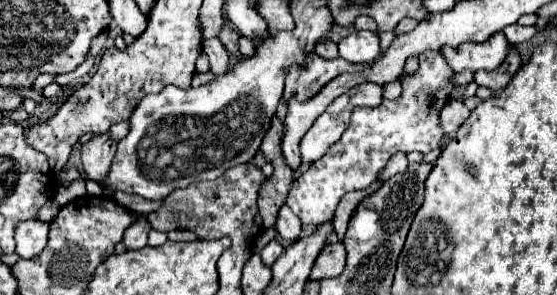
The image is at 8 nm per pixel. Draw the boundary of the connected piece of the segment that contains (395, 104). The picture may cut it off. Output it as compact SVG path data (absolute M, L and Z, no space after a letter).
M423 52L419 56L419 70L403 78L403 94L399 100L383 102L379 108L355 108L349 128L341 140L329 148L305 174L301 174L287 196L287 206L299 216L303 224L323 224L335 214L339 200L353 190L367 188L383 170L387 160L397 152L421 152L427 154L439 148L443 130L439 126L439 112L449 102L453 70L439 52Z

